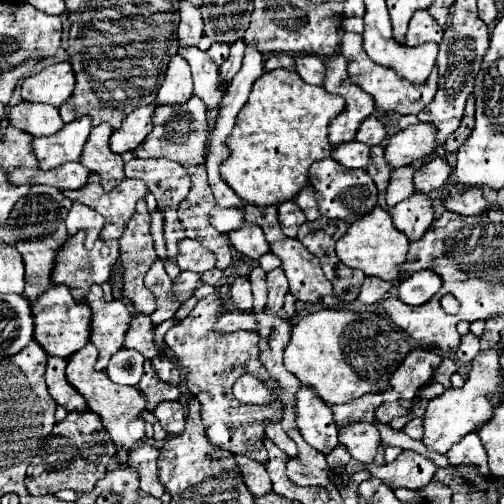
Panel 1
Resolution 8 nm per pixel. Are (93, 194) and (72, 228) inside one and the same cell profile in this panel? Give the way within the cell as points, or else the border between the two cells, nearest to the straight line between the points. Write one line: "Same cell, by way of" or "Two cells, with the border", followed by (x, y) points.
Two cells, with the border (72, 202), (86, 204), (105, 218), (106, 222), (99, 234), (99, 239)

